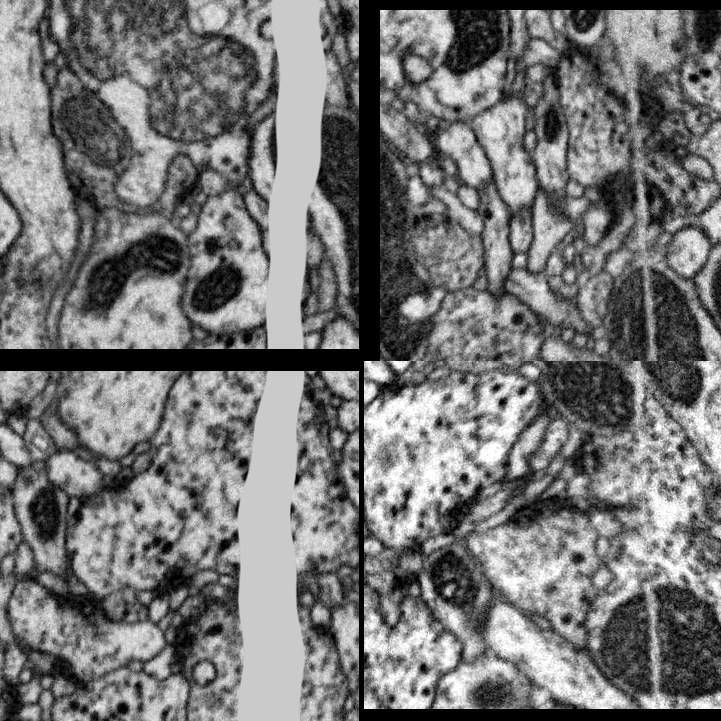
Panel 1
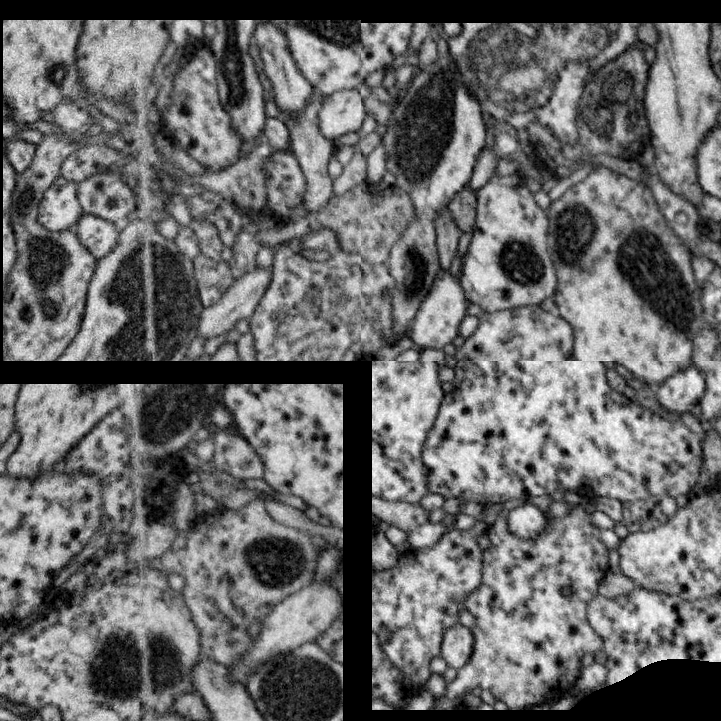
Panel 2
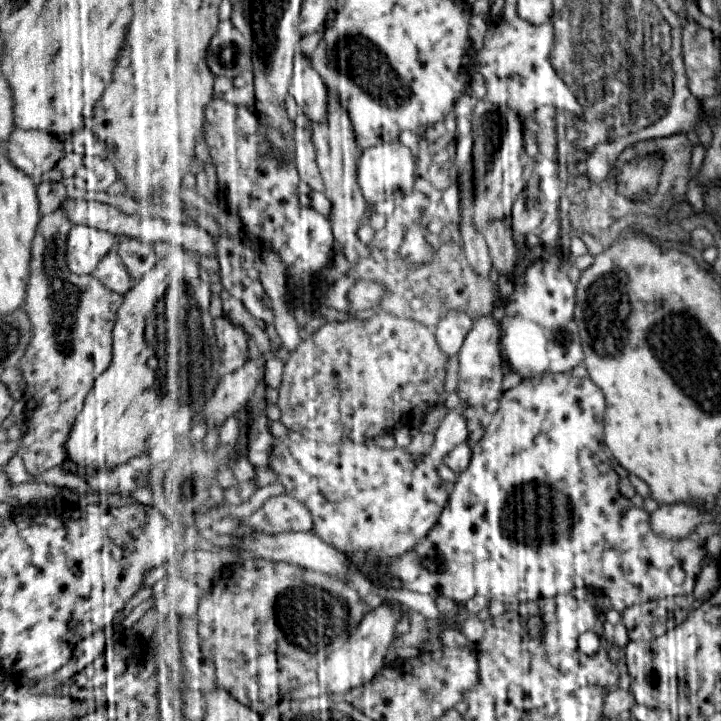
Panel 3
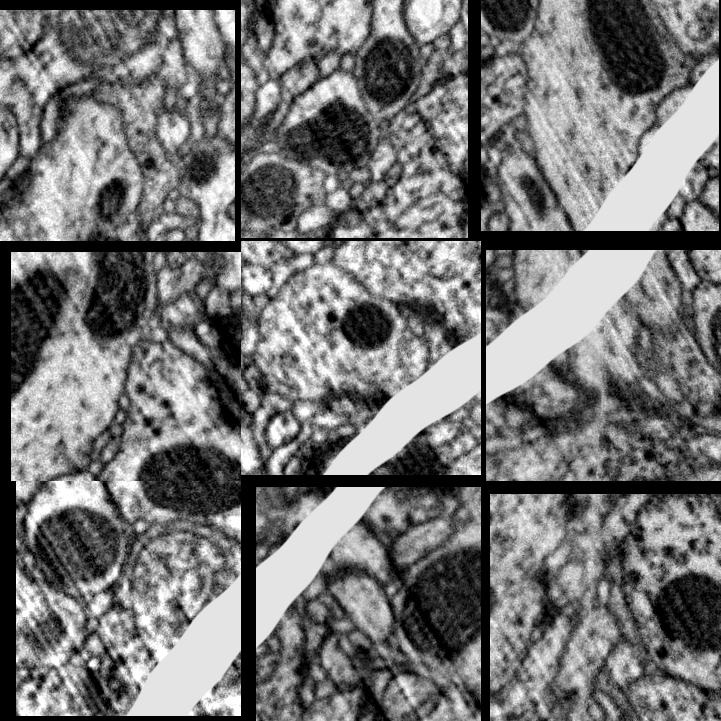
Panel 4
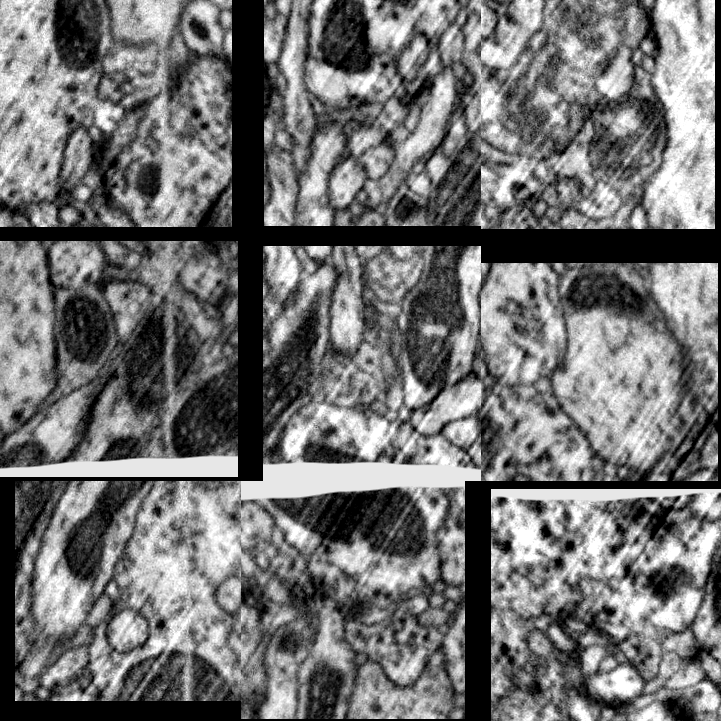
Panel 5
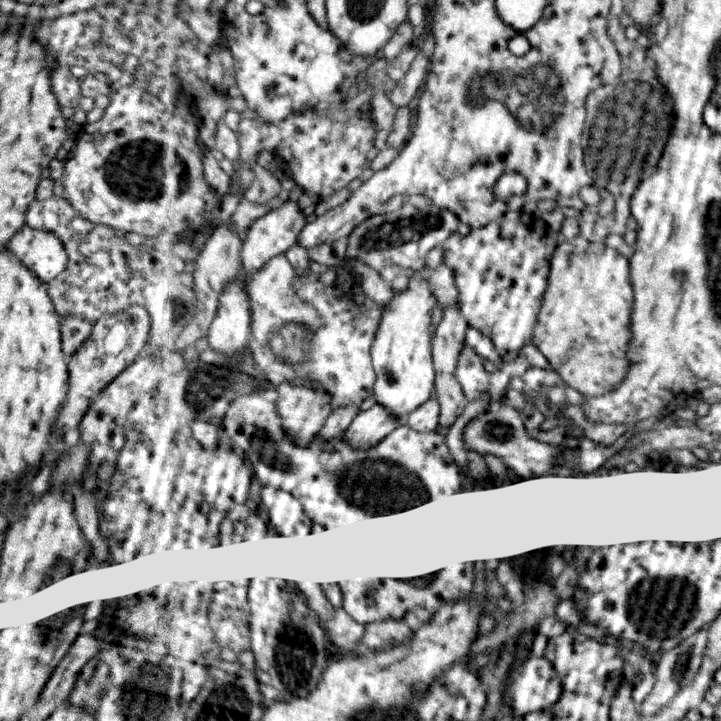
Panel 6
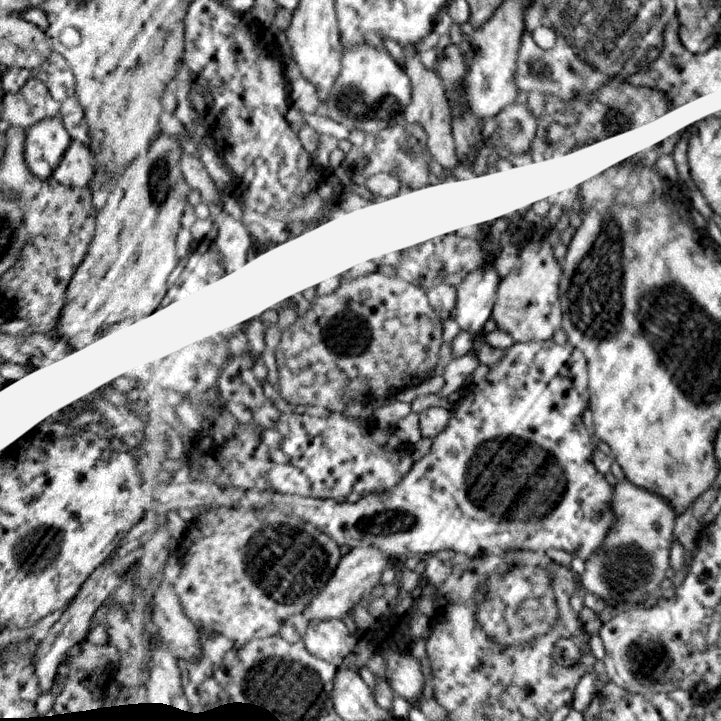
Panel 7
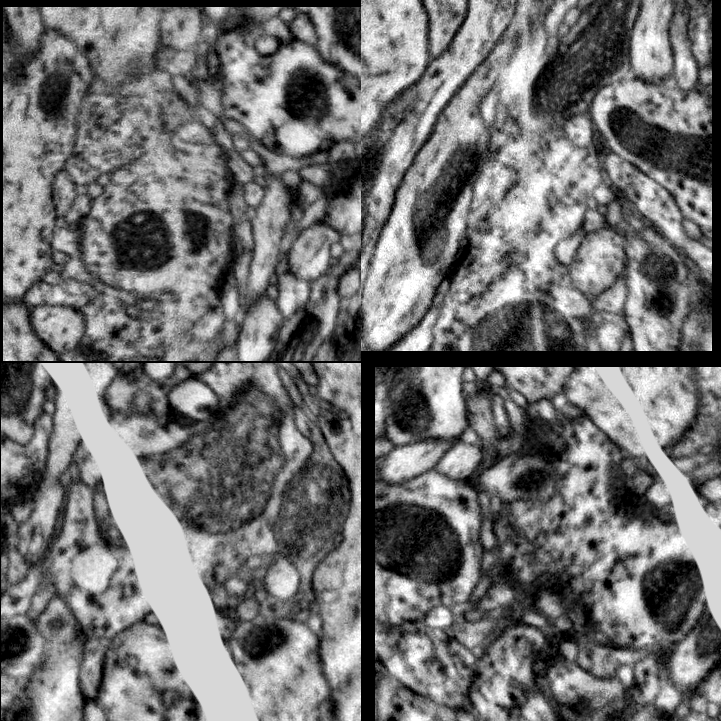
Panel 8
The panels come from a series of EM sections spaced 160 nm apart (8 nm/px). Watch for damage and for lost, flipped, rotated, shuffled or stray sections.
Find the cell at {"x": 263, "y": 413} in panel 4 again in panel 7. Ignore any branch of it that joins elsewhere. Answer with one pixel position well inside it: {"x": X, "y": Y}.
{"x": 456, "y": 372}

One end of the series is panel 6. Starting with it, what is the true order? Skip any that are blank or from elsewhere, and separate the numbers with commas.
6, 8, 5, 1, 2, 3, 7, 4

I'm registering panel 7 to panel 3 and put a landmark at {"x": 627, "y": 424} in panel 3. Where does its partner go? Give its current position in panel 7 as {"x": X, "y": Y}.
{"x": 606, "y": 395}

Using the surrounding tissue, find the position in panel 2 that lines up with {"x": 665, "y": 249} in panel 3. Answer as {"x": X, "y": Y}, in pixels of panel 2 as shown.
{"x": 634, "y": 176}

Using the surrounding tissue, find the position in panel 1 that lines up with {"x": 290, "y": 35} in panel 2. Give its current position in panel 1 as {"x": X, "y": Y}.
{"x": 485, "y": 64}

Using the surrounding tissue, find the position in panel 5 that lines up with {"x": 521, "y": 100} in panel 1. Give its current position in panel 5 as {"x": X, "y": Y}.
{"x": 312, "y": 107}

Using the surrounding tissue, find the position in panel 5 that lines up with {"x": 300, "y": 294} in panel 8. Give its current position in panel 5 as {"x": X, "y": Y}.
{"x": 310, "y": 255}

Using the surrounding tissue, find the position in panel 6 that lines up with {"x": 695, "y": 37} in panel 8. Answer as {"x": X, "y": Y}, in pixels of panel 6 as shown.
{"x": 356, "y": 358}

